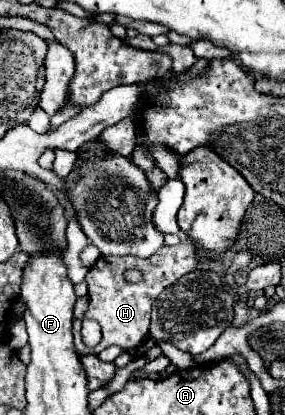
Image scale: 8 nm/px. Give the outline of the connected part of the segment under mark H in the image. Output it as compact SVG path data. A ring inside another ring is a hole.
M186 237L182 243L178 245L164 245L158 253L154 253L148 259L140 259L140 257L100 257L88 271L86 275L86 283L88 283L88 311L84 317L94 319L100 323L102 327L102 341L96 347L88 347L82 341L80 329L82 329L82 321L74 319L74 345L76 351L80 355L96 355L102 349L110 347L110 345L118 345L124 351L130 351L134 347L138 347L140 343L144 343L148 339L148 325L150 325L150 307L154 303L154 299L162 293L162 289L166 289L168 285L172 285L176 279L180 279L182 275L198 269L200 255L198 255L200 247L196 245L196 241L192 241L190 237ZM136 267L144 273L142 281L136 285L128 285L124 281L124 271Z

